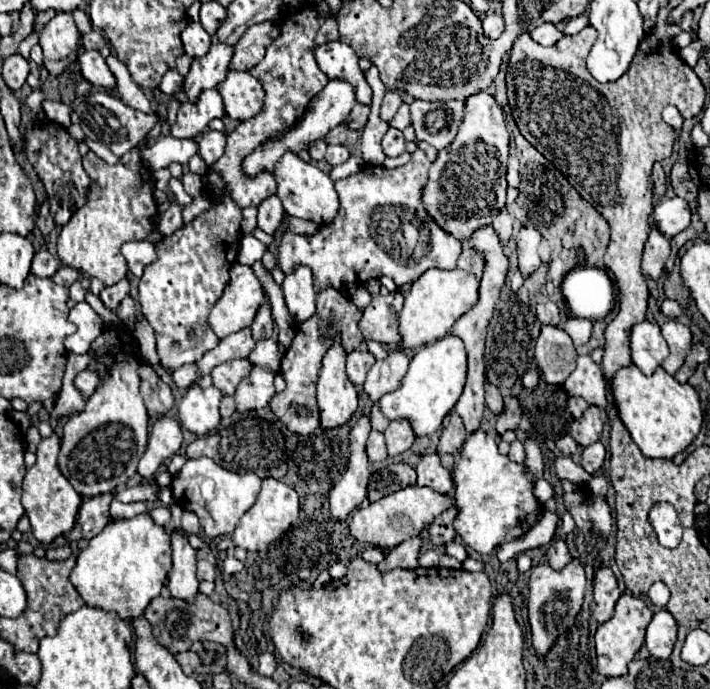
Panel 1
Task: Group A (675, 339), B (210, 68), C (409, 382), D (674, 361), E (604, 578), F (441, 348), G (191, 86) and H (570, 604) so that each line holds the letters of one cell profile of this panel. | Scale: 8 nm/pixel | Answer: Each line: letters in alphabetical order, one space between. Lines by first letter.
A D
B G
C F
E
H

